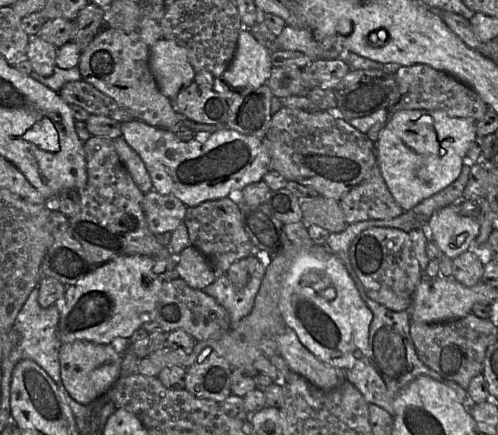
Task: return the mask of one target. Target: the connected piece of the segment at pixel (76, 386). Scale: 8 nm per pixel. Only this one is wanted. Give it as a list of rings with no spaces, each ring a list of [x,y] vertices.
[[[86,340],[61,344],[58,353],[60,374],[70,396],[83,405],[102,397],[119,377],[124,350],[119,344],[97,344]]]

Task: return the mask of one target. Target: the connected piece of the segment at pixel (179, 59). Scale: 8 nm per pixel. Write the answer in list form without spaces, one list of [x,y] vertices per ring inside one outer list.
[[[162,38],[150,48],[150,68],[160,91],[170,99],[194,81],[186,50],[172,40]]]

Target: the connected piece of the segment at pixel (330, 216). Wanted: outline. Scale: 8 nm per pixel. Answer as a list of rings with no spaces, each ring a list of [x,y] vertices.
[[[322,195],[301,199],[302,221],[317,225],[330,233],[340,233],[347,223],[339,201]]]

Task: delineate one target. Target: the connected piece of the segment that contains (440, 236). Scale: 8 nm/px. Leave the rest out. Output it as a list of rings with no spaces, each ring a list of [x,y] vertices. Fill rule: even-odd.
[[[449,205],[433,213],[426,229],[430,240],[446,256],[454,259],[472,250],[480,232],[480,225],[474,218],[460,215],[455,205]]]

